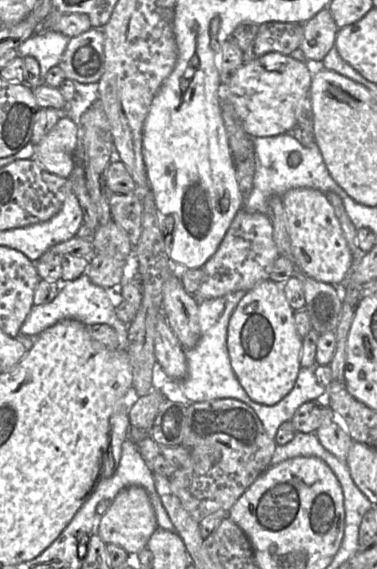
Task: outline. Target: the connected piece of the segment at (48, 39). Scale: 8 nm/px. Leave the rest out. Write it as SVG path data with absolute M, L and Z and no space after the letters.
M50 30L37 33L21 43L16 51L18 56L35 58L40 68L41 83L50 68L61 61L69 38L62 33Z

